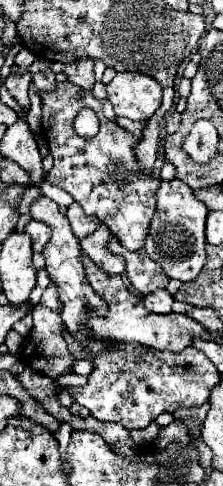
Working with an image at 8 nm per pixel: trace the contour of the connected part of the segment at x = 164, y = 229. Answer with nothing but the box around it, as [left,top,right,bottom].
[145,181,207,283]

